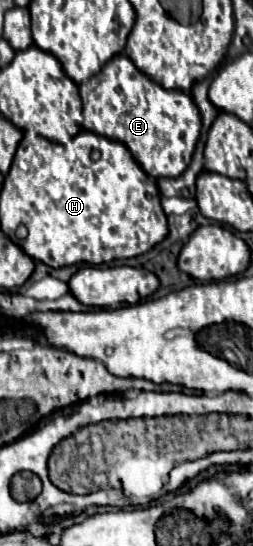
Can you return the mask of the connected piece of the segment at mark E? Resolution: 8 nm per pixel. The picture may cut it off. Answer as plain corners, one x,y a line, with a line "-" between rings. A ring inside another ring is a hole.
123,54
111,58
111,62
107,62
99,74
91,76
83,84
77,84
77,88
79,88
81,114
83,114
81,130
123,142
151,178
161,178
161,176
175,178
189,166
195,144
201,134
201,118
195,102
187,94
183,94
181,90
165,90
163,86
147,78
143,72
139,72
137,66

